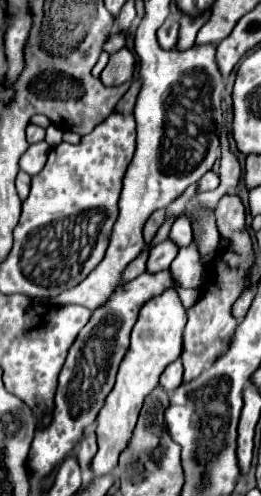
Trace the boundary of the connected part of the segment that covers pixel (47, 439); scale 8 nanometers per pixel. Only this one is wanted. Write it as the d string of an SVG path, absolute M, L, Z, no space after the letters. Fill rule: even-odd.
M169 269L159 273L143 273L141 277L121 285L121 289L117 289L117 293L113 293L113 297L109 299L109 305L97 309L97 313L93 313L85 329L81 329L59 373L59 387L55 393L55 409L51 421L47 427L35 433L35 439L31 443L31 451L27 459L27 467L31 475L35 477L49 475L81 441L85 429L93 425L93 421L99 415L99 409L103 407L105 397L115 385L115 375L121 357L129 347L129 333L137 321L141 307L149 299L161 295L165 289L171 287L175 287L175 281Z

